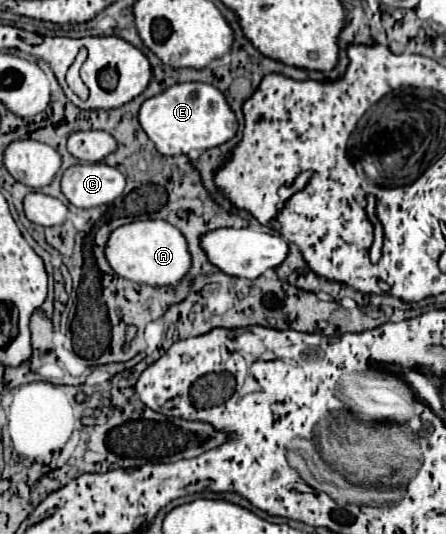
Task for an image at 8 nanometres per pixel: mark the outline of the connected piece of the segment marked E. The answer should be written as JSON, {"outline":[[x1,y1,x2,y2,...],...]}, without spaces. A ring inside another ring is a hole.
{"outline":[[202,82,174,84,174,88,146,100,140,108,140,124,164,156,188,156,192,152,212,150,232,140,238,132,238,118,228,106,224,94,212,84]]}

